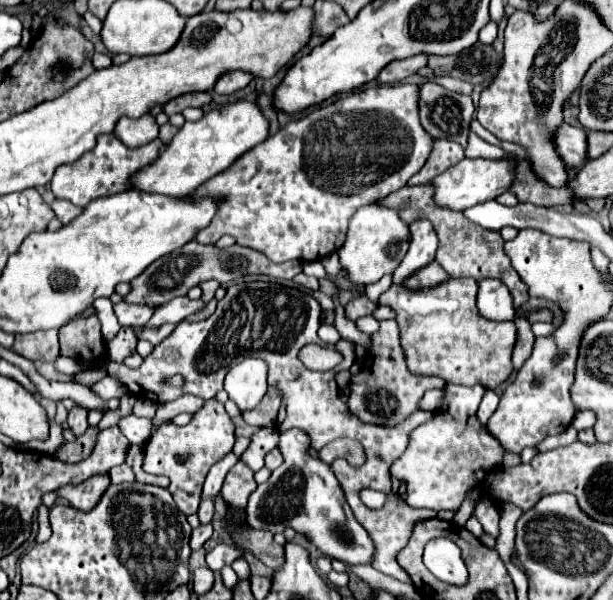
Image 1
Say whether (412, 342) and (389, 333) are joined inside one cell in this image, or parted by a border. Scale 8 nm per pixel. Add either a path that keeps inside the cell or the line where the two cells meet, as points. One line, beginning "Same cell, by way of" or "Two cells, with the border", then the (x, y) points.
Two cells, with the border (396, 319), (400, 332), (401, 346), (403, 346), (408, 369), (411, 370), (413, 374), (429, 375), (442, 378), (444, 384)

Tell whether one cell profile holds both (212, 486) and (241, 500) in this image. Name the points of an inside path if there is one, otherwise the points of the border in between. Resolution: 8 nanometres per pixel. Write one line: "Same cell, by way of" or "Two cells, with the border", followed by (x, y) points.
Two cells, with the border (220, 495), (223, 482), (225, 481), (225, 478), (227, 477), (229, 470), (233, 466), (235, 466), (235, 464), (237, 464), (237, 462), (240, 459)

